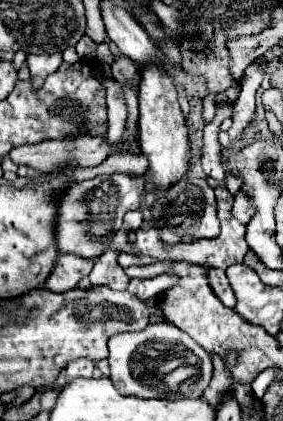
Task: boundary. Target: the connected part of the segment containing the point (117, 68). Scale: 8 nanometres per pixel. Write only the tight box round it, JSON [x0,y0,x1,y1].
[109,41,139,81]

